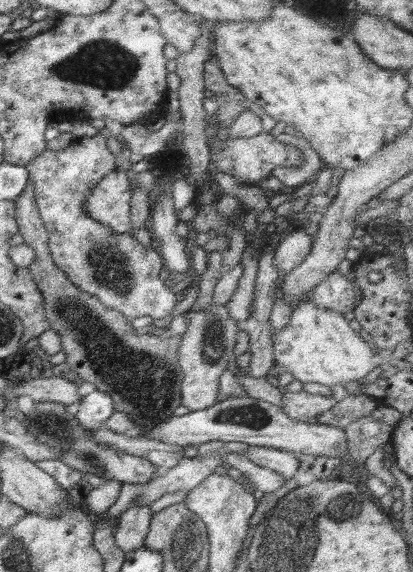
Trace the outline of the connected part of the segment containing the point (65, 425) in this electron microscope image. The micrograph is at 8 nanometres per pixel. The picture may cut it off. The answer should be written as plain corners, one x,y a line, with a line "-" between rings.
55,402
36,403
36,411
28,416
18,413
21,421
35,440
47,444
54,452
63,452
57,459
67,464
73,472
86,472
110,481
128,484
147,483
160,471
148,459
126,453
119,453
110,447
101,447
74,415
66,411
66,405

